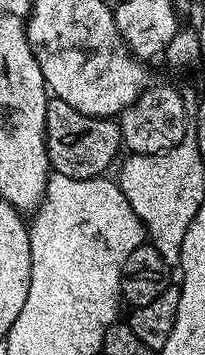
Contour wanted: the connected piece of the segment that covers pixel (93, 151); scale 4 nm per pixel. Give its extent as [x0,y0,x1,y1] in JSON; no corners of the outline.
[44,97,122,179]

